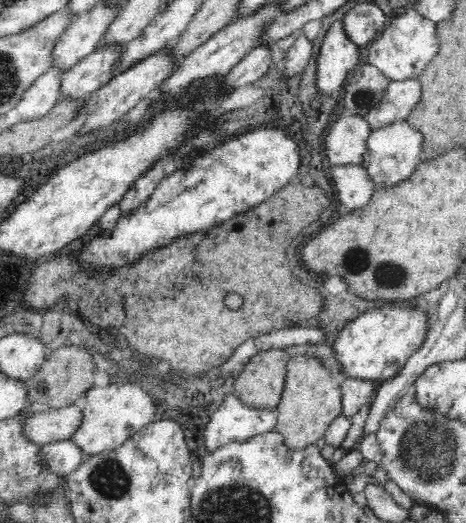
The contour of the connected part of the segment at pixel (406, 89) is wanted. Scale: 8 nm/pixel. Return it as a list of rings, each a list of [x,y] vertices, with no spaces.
[[[416,77],[403,81],[392,80],[392,83],[388,84],[388,91],[382,103],[368,112],[368,124],[375,130],[392,122],[407,120],[408,115],[411,115],[416,105],[420,103],[420,95],[422,89]]]

